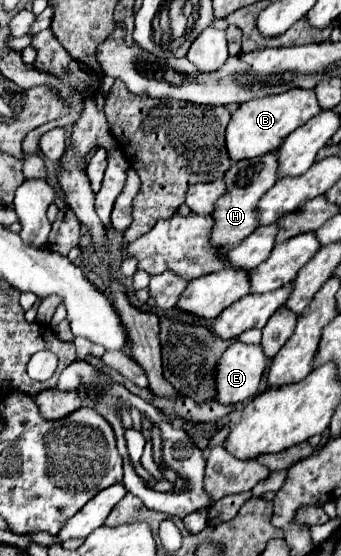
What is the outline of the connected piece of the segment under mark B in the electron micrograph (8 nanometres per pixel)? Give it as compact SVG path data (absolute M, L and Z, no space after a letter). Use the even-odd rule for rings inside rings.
M292 88L292 92L244 102L232 114L230 124L226 128L226 150L228 150L230 160L234 160L234 162L250 160L250 158L260 158L264 154L276 152L276 148L282 144L282 140L290 132L294 132L298 126L308 122L318 112L320 112L320 106L316 104L314 90Z

